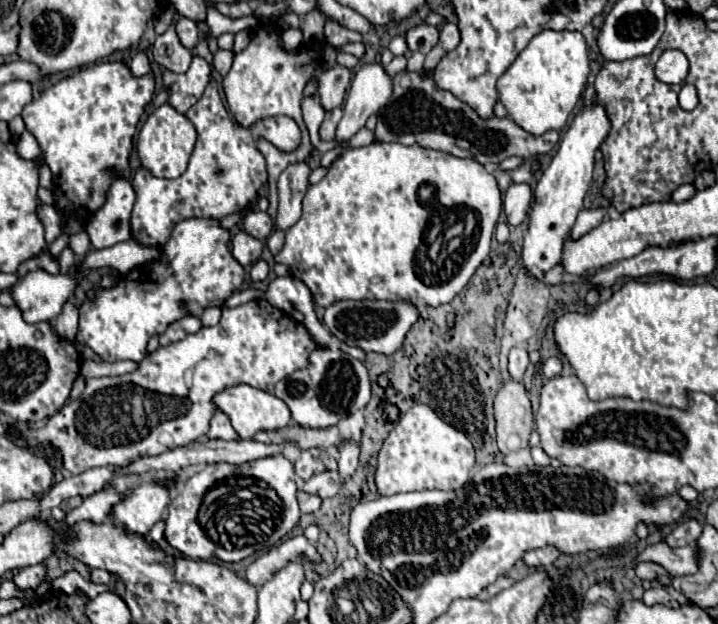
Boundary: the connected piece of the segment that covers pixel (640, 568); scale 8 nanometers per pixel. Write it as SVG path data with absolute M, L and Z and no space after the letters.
M637 562L635 564L635 574L643 580L655 580L657 578L657 572L651 570L651 562Z

